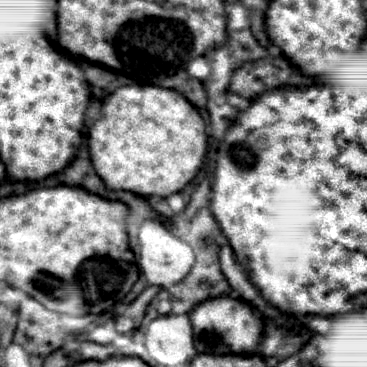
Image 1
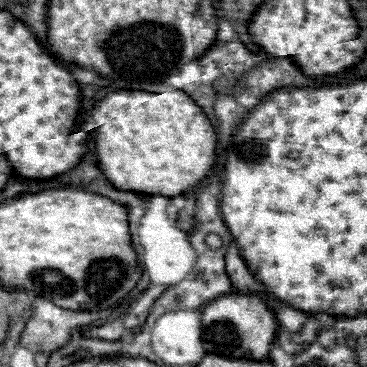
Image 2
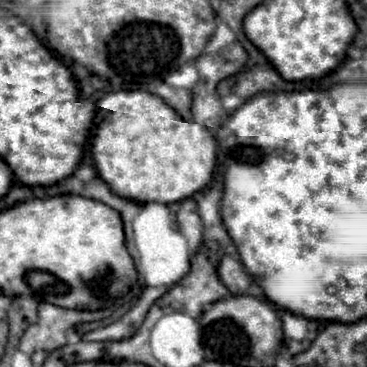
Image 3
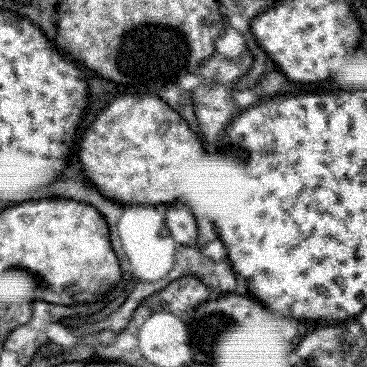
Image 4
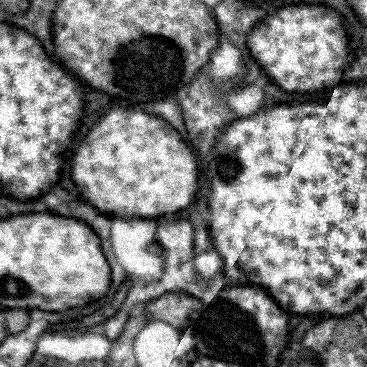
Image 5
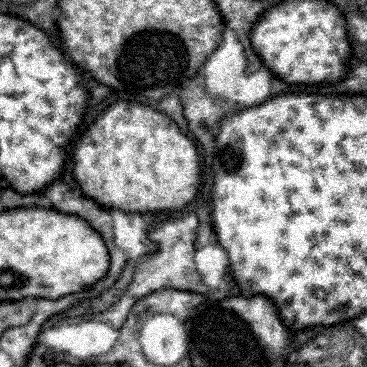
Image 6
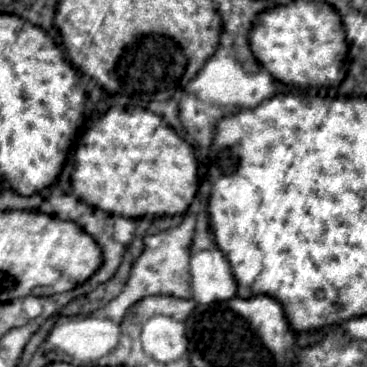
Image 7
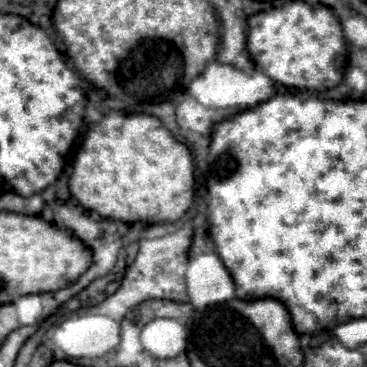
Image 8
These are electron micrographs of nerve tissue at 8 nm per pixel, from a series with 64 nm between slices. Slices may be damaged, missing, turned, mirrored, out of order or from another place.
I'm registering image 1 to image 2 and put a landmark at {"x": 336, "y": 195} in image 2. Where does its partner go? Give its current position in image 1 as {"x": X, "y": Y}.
{"x": 327, "y": 198}

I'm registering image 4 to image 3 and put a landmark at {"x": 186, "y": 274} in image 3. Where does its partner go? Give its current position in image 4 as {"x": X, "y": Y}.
{"x": 176, "y": 273}

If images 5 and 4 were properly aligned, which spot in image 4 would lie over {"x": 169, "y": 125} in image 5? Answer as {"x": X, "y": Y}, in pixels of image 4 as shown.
{"x": 174, "y": 116}

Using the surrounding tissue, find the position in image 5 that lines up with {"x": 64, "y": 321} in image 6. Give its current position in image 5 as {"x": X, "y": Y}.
{"x": 59, "y": 330}

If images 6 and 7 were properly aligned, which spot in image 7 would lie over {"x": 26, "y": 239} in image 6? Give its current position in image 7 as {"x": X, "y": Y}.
{"x": 26, "y": 239}

